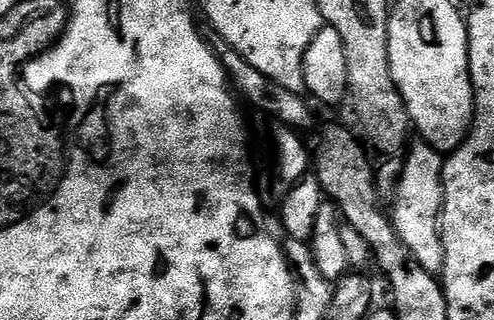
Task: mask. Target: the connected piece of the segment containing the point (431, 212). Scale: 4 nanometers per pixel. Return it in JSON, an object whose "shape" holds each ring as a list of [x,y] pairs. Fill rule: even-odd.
{"shape":[[[416,142],[403,164],[403,173],[399,176],[399,197],[395,200],[395,212],[393,211],[393,223],[401,242],[409,246],[413,258],[425,266],[425,270],[439,274],[443,271],[443,239],[439,236],[439,217],[443,205],[443,187],[441,177],[441,156],[429,145]]]}

